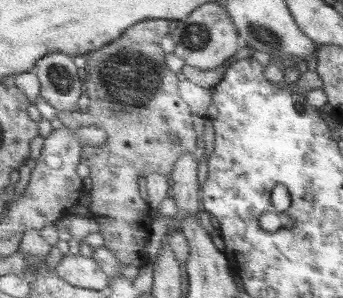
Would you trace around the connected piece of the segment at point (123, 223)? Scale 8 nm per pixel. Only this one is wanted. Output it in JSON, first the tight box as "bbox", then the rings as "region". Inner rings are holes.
{"bbox":[62,19,198,267],"region":[[[146,19],[127,28],[112,43],[85,55],[87,65],[85,70],[91,81],[89,89],[93,104],[88,112],[64,112],[62,121],[68,128],[80,128],[81,125],[99,125],[106,130],[108,138],[101,146],[83,146],[80,152],[80,163],[90,168],[89,177],[92,179],[90,207],[83,210],[88,218],[93,218],[98,225],[99,233],[104,238],[104,247],[121,262],[130,266],[144,267],[150,264],[145,253],[145,242],[152,234],[153,210],[148,196],[140,192],[144,188],[144,176],[160,174],[169,176],[177,161],[192,152],[198,143],[195,132],[194,117],[187,101],[180,96],[177,73],[166,70],[165,53],[158,42],[168,34],[168,19]],[[170,134],[176,134],[178,141],[172,141]]]}

